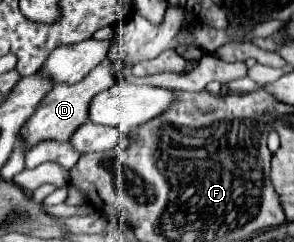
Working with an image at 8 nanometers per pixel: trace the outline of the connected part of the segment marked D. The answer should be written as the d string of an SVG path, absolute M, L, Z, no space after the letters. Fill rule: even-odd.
M105 60L101 66L93 68L81 82L75 84L57 84L37 106L33 118L21 128L21 136L25 138L27 146L31 148L33 144L45 140L45 138L55 138L55 140L69 140L79 126L89 122L89 104L91 100L103 92L109 90L117 82L117 70L113 68L111 60Z

